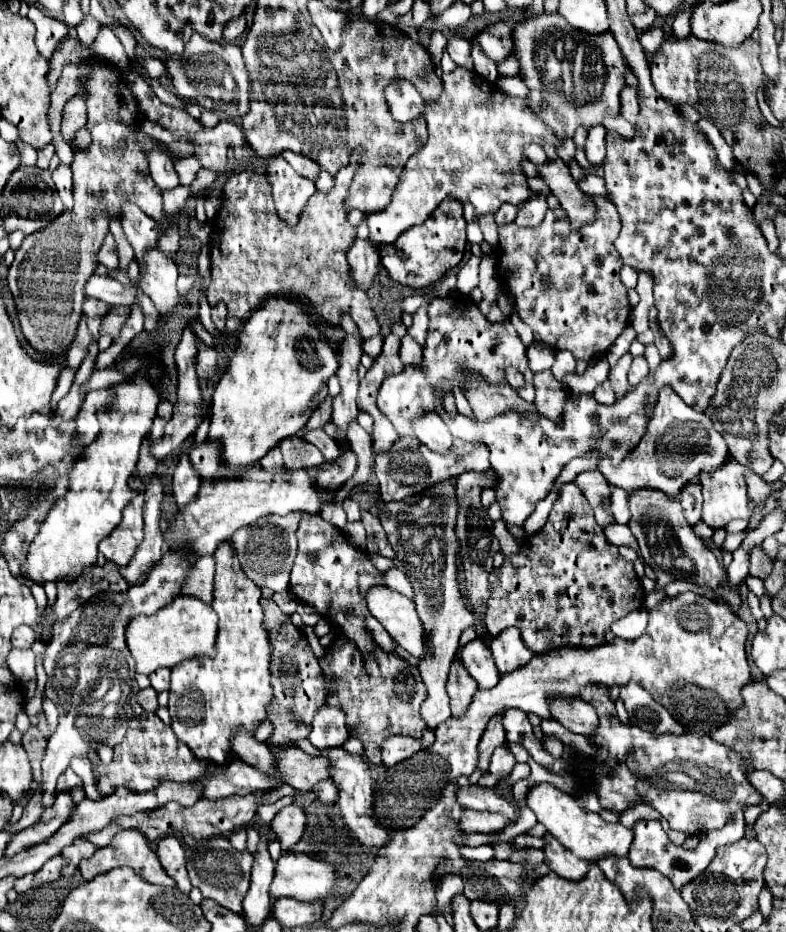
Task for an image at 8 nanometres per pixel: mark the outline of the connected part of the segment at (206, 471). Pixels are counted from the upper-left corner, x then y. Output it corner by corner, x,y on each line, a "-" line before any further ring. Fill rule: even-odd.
203,442
201,446
193,448
189,454
193,468
197,472
203,474
203,478
215,478
223,472
223,456
221,456
221,448
217,442

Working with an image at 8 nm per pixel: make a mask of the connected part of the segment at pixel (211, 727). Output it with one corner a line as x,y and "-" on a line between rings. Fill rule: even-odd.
229,542
219,544
215,550
215,592
211,608
219,616
219,634
215,642
215,656
197,656
189,658
177,668
171,670
171,688
169,688
169,714
171,728
175,736
191,748
195,756
201,760
211,760
215,764
223,764
231,752
229,738
237,728
247,728
255,732
257,722
265,718
267,704
271,702
273,690
269,684
269,666
271,666
271,644
267,640
267,632
263,632
263,608
259,604
261,590
241,572
239,560
233,552
235,548

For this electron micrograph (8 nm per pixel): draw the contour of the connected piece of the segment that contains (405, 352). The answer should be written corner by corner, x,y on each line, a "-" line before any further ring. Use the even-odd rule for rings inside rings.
405,336
403,342
401,342
401,360
403,360
405,366
421,368
423,352
421,352
421,346
411,336

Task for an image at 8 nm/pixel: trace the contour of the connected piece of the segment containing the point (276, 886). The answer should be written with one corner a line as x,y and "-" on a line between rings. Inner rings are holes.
283,852
277,860
269,896
273,902
279,898
295,898
301,902
325,900
333,890
335,880
335,866
315,860
303,852

